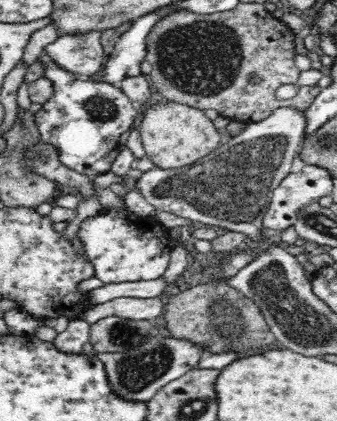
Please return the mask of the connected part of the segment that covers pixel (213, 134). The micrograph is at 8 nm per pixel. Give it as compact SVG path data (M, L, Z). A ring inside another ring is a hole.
M156 96L151 106L144 108L138 124L145 157L160 168L176 168L196 162L212 152L219 144L218 131L203 110L166 97Z

